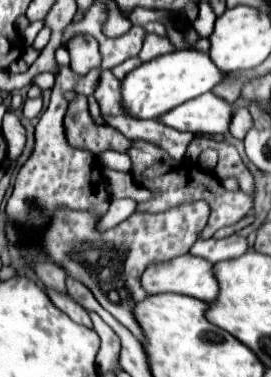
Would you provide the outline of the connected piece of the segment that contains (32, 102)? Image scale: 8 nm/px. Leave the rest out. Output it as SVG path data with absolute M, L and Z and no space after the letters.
M41 96L35 99L28 99L23 104L22 115L30 119L35 118L41 112L42 108L43 100Z

